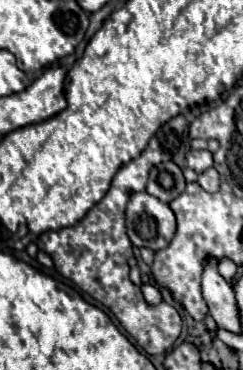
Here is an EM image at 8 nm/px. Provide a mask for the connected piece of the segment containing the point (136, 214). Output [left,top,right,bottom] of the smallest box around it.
[126,191,176,251]

